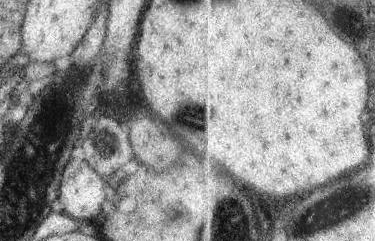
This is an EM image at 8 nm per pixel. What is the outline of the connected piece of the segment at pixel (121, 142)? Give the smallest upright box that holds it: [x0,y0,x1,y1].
[79,115,134,180]

